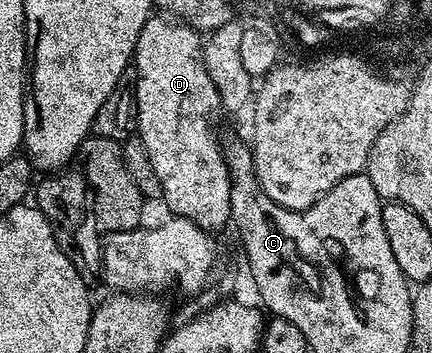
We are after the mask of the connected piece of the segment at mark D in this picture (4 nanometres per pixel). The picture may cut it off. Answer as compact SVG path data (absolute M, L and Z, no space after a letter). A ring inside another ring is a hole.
M152 16L141 28L141 36L135 45L133 69L135 71L135 99L137 100L137 137L149 152L149 164L157 172L163 189L162 201L172 215L184 218L201 229L216 232L231 222L231 177L227 171L224 147L219 147L211 121L221 110L217 88L206 72L203 59L204 39L200 31L174 16Z

